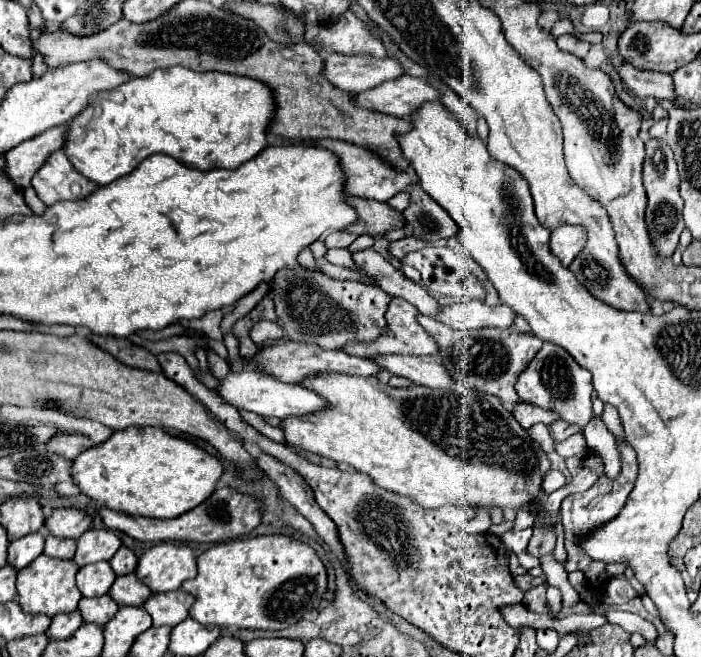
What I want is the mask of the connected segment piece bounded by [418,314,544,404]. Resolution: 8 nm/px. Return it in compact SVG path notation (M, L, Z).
M418 314L418 324L434 338L438 344L438 362L448 370L448 374L456 382L470 382L476 390L498 396L504 404L524 402L516 390L514 382L518 374L530 364L534 354L542 348L542 340L530 332L518 332L514 328L498 330L498 328L482 328L482 330L450 330L432 318Z

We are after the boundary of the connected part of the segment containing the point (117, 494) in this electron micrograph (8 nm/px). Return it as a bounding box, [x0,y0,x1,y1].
[72,428,224,518]

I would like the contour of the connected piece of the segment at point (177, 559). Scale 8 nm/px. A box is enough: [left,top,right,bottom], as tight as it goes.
[136,542,196,592]

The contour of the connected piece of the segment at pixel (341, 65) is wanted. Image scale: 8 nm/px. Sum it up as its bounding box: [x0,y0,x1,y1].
[324,54,404,94]

